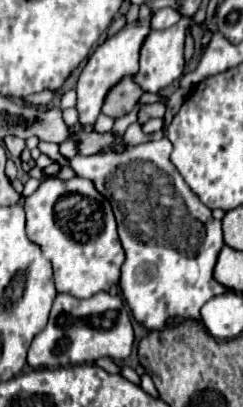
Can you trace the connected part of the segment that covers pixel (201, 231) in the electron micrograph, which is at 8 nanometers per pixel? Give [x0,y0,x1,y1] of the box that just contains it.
[70,138,226,330]

